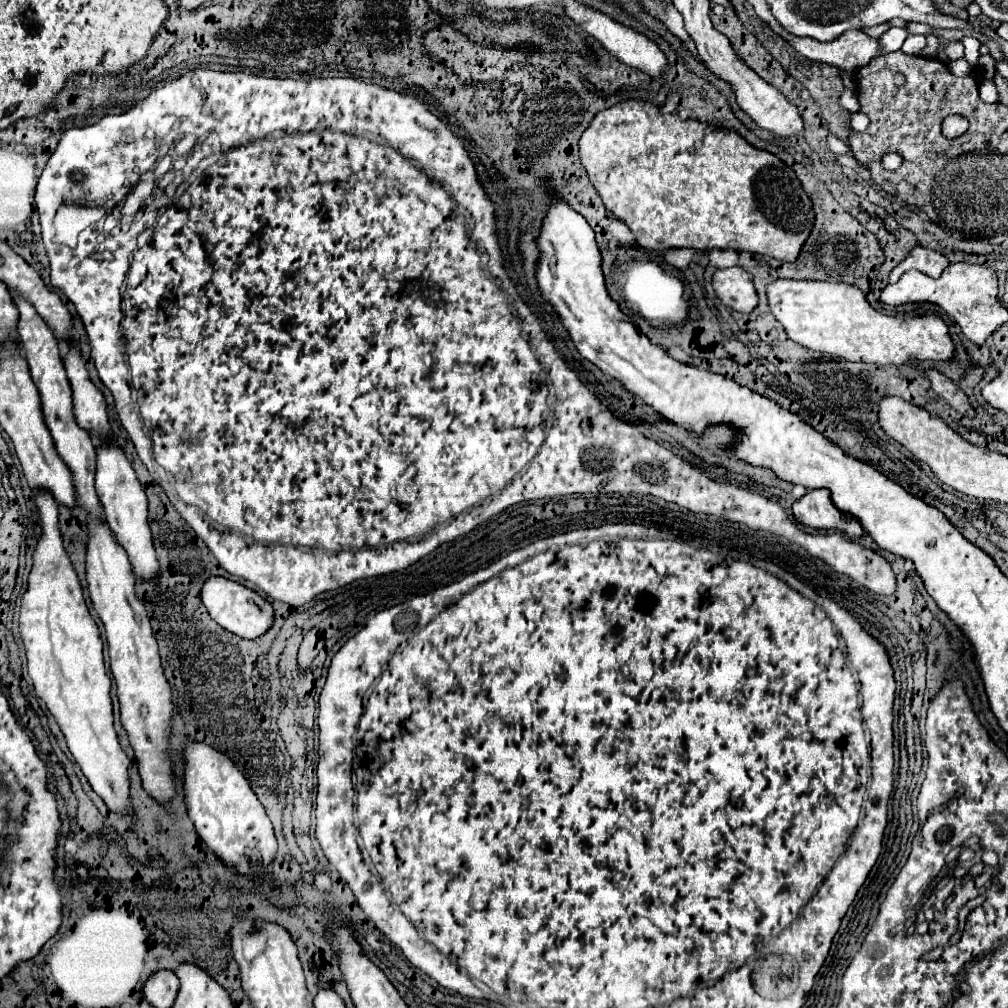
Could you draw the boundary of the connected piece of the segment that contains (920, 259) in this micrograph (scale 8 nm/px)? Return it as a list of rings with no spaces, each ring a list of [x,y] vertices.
[[[914,246],[910,250],[910,254],[890,272],[890,282],[898,282],[898,278],[906,272],[906,270],[920,270],[932,278],[938,278],[942,274],[942,270],[948,266],[948,260],[934,250],[928,250],[924,246]]]

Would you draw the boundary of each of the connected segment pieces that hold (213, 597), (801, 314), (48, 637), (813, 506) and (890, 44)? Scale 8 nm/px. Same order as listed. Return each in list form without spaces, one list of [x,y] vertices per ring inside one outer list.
[[[212,576],[210,580],[206,580],[206,584],[202,586],[202,602],[204,602],[210,618],[218,626],[222,626],[224,630],[228,630],[240,638],[246,638],[246,640],[254,640],[254,638],[262,636],[274,624],[274,608],[268,600],[264,600],[254,590],[250,590],[242,584],[220,578],[220,576]]]
[[[776,280],[768,286],[768,302],[776,320],[784,326],[790,340],[812,348],[814,352],[828,352],[850,362],[866,362],[878,366],[900,366],[910,360],[952,360],[954,344],[948,334],[948,326],[938,316],[920,316],[920,318],[894,318],[876,312],[856,286],[832,284],[832,282],[814,282],[814,280]]]
[[[34,492],[40,510],[42,538],[34,552],[34,566],[28,578],[28,590],[22,596],[20,634],[26,646],[28,674],[34,682],[34,692],[44,700],[50,714],[56,718],[70,754],[88,778],[92,790],[104,800],[110,812],[130,816],[128,830],[136,832],[134,804],[130,802],[128,756],[124,754],[112,722],[110,678],[102,658],[102,638],[92,620],[80,580],[62,546],[58,530],[58,504],[48,492]]]
[[[826,488],[810,490],[806,496],[794,502],[792,512],[794,512],[794,518],[808,528],[836,530],[850,538],[862,536],[860,522],[854,516],[840,512],[830,500],[830,492]]]
[[[890,28],[888,32],[884,32],[884,34],[878,38],[878,44],[880,44],[880,48],[882,48],[882,54],[900,50],[900,46],[904,44],[906,38],[908,38],[908,30],[906,30],[906,28]]]

